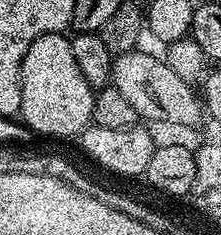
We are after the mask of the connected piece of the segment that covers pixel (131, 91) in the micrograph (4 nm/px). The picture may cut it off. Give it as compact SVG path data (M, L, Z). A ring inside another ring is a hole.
M133 51L130 53L121 53L113 60L112 63L112 79L111 84L116 86L118 91L122 93L123 98L131 107L134 107L137 118L148 121L165 121L168 125L196 125L200 121L200 113L202 117L201 100L192 94L192 87L189 82L182 79L182 75L178 75L178 71L171 69L167 60L155 57L152 53L140 53L141 51Z

